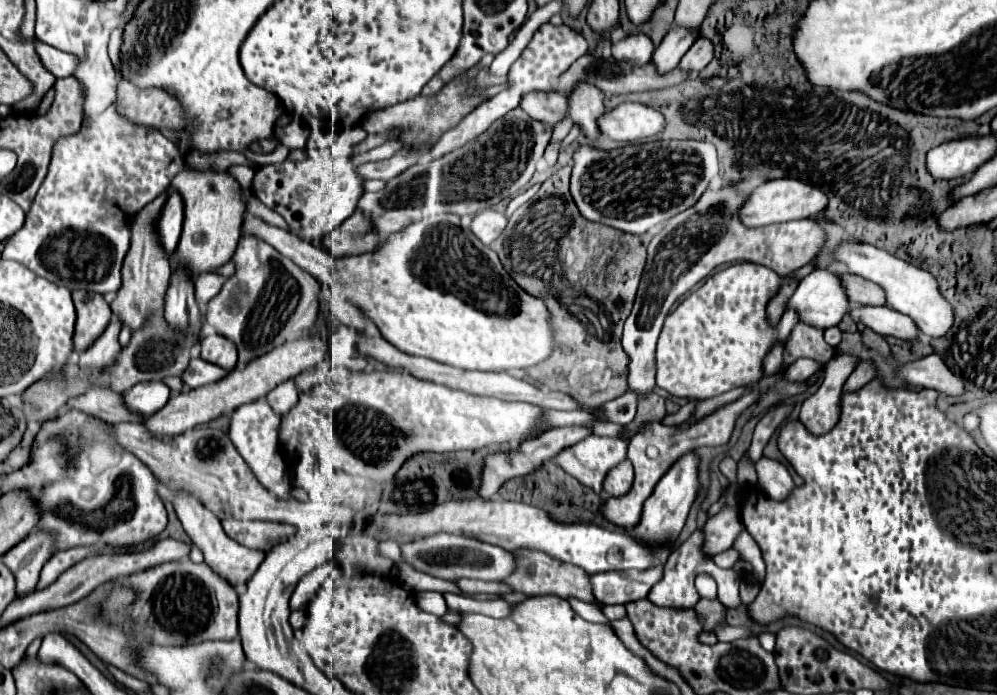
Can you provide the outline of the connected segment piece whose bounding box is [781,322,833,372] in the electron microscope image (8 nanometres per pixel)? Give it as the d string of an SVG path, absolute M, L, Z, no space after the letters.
M799 322L785 342L781 372L801 356L819 362L819 366L825 366L825 362L829 362L833 356L833 348L823 340L823 330L805 322Z

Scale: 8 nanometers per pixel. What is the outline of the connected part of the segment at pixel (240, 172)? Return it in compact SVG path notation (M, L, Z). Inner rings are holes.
M231 166L227 170L243 188L251 188L251 180L253 180L253 168L251 166Z

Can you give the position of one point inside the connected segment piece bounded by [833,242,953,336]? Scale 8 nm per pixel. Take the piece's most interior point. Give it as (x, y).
(908, 289)

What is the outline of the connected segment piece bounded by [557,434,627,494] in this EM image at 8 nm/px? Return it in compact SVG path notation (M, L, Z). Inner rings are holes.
M595 434L557 454L557 464L597 494L603 490L607 472L623 460L627 460L627 442L623 438Z

